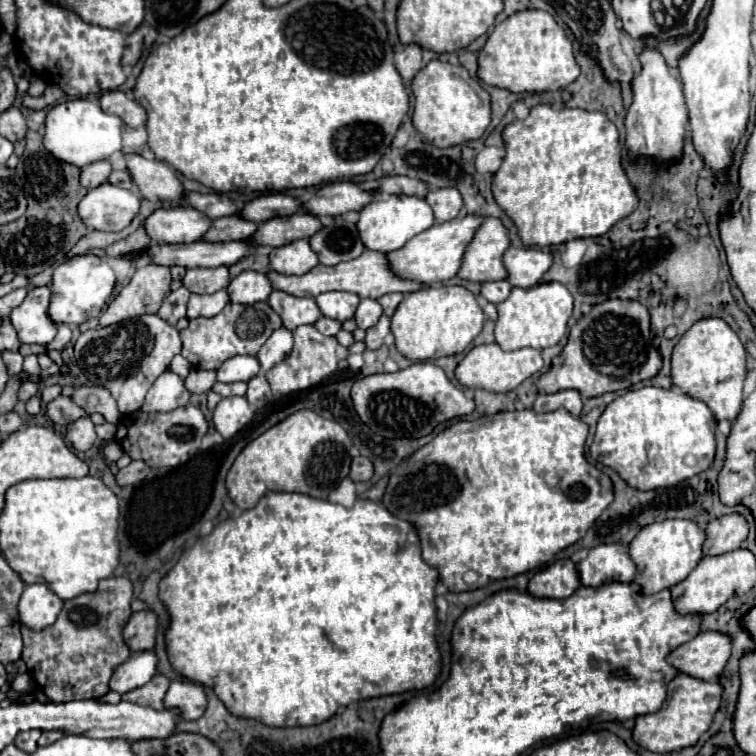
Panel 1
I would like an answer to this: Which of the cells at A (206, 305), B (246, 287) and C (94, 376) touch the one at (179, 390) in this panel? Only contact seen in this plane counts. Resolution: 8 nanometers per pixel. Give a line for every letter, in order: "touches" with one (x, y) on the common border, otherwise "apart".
A: apart
B: apart
C: touches (151, 385)

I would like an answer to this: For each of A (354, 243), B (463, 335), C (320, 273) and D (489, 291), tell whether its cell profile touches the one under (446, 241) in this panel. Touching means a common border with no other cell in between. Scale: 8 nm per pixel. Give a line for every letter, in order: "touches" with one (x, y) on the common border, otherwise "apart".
A: apart
B: touches (437, 284)
C: touches (400, 276)
D: apart

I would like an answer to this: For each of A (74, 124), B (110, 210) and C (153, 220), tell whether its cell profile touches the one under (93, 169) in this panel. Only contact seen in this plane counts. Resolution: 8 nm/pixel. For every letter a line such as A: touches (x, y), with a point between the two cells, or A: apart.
A: touches (95, 162)
B: touches (97, 186)
C: apart

